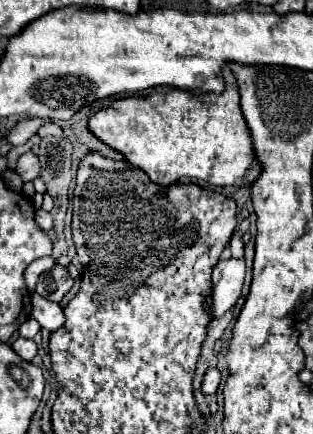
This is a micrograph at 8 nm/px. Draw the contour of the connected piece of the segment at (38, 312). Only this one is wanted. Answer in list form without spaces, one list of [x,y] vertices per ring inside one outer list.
[[[33,294],[31,298],[31,316],[41,324],[41,328],[49,330],[49,332],[55,332],[57,328],[63,326],[65,322],[65,316],[63,316],[63,310],[59,304],[47,300],[47,298],[41,298],[39,294]]]

